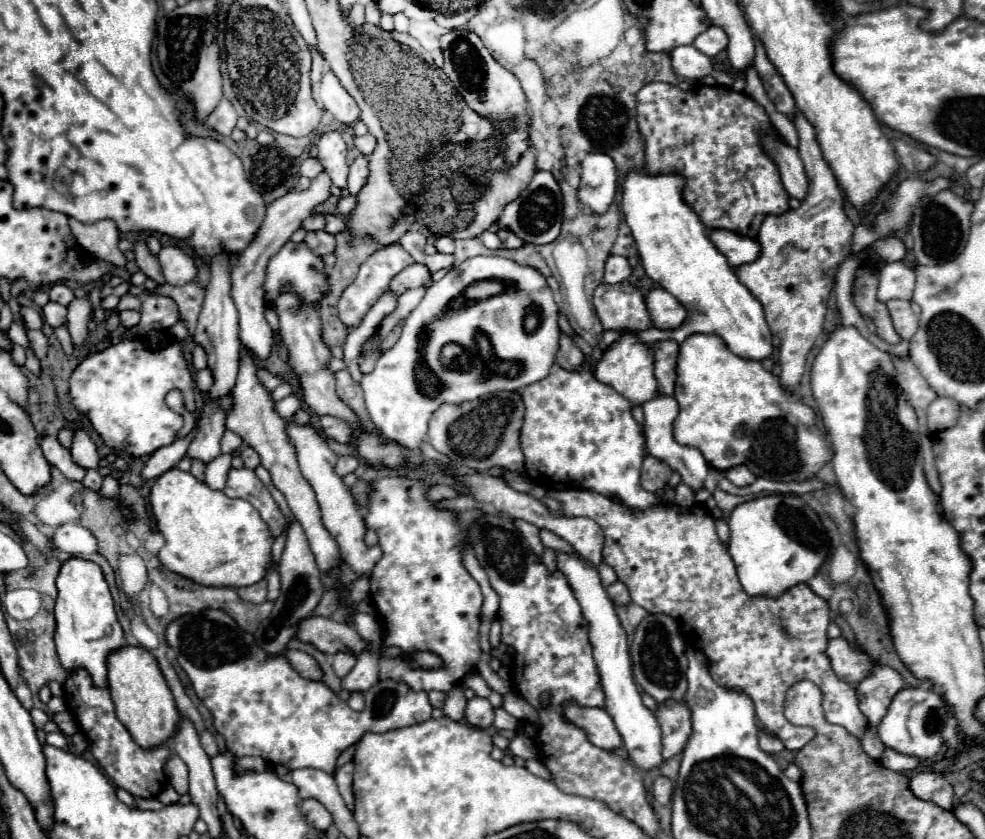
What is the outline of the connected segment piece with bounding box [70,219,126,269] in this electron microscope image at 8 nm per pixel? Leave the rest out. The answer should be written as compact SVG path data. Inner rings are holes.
M70 219L70 229L72 235L76 237L76 241L94 257L98 259L106 259L110 263L114 263L120 269L126 269L126 257L124 253L118 249L118 229L114 225L114 221L98 221L92 225L84 225L76 219Z

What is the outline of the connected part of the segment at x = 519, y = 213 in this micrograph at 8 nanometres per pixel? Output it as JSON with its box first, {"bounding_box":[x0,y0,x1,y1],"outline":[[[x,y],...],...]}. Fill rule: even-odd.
{"bounding_box":[498,171,562,245],"outline":[[[538,171],[530,181],[530,185],[524,189],[524,193],[516,201],[504,207],[498,225],[500,229],[512,231],[524,243],[534,243],[534,245],[552,243],[560,235],[560,225],[562,225],[562,193],[552,173]]]}

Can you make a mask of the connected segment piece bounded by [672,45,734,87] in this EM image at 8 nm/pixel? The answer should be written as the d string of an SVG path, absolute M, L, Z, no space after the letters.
M682 45L672 51L672 69L684 79L700 79L704 75L711 75L720 86L731 87L734 82L730 75L717 70L710 57L700 53L694 45Z

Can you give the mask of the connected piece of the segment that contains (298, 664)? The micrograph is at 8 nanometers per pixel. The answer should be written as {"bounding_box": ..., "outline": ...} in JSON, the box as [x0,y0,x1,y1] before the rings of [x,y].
{"bounding_box":[286,651,322,681],"outline":[[[286,651],[286,657],[290,659],[292,667],[304,677],[304,679],[312,679],[312,681],[322,681],[322,669],[316,663],[314,657],[310,657],[308,653],[302,651]]]}

